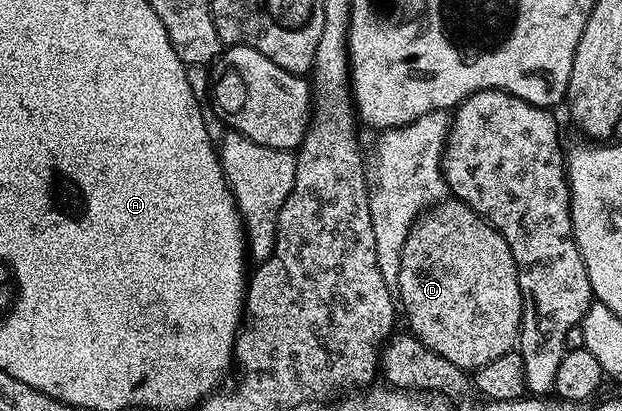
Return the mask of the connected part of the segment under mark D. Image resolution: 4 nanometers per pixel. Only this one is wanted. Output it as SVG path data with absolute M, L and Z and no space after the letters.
M447 198L433 205L415 224L414 229L410 232L410 237L406 239L402 247L402 269L398 275L396 296L400 301L401 311L402 308L406 311L406 320L410 323L409 331L419 342L428 346L428 350L440 354L440 358L448 358L448 362L452 362L452 366L477 370L493 362L494 359L500 358L501 355L515 351L518 344L518 334L522 330L522 291L518 273L518 263L514 260L509 242L481 214L472 211L468 205L457 198Z

